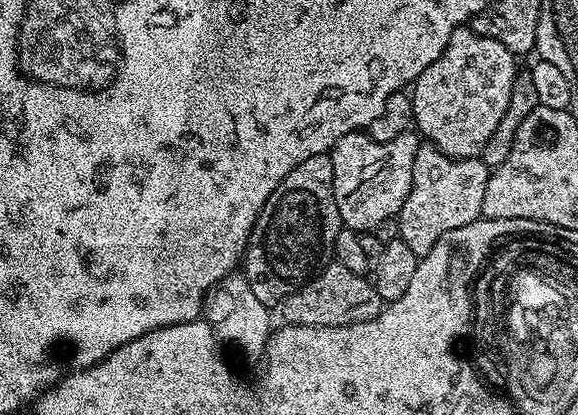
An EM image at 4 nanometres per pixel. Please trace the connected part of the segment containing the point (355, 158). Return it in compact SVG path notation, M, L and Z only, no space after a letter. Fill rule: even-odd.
M359 131L344 135L334 144L329 155L332 159L332 179L336 207L340 207L343 226L356 230L359 235L372 231L384 223L384 219L397 217L408 191L412 191L412 165L416 163L416 151L420 144L417 132L396 135L388 143L372 139L369 132Z

